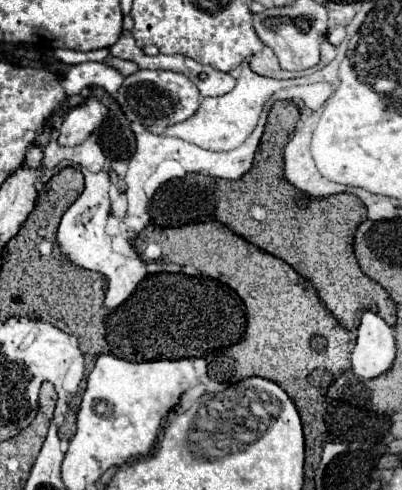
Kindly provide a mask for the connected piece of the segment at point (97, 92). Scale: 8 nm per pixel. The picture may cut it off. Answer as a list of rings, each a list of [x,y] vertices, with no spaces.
[[[91,88],[91,96],[99,98],[109,108],[107,118],[95,132],[97,140],[101,142],[101,148],[105,150],[105,156],[111,160],[129,160],[135,150],[135,134],[131,130],[129,120],[119,110],[115,100],[105,94],[103,88]]]

